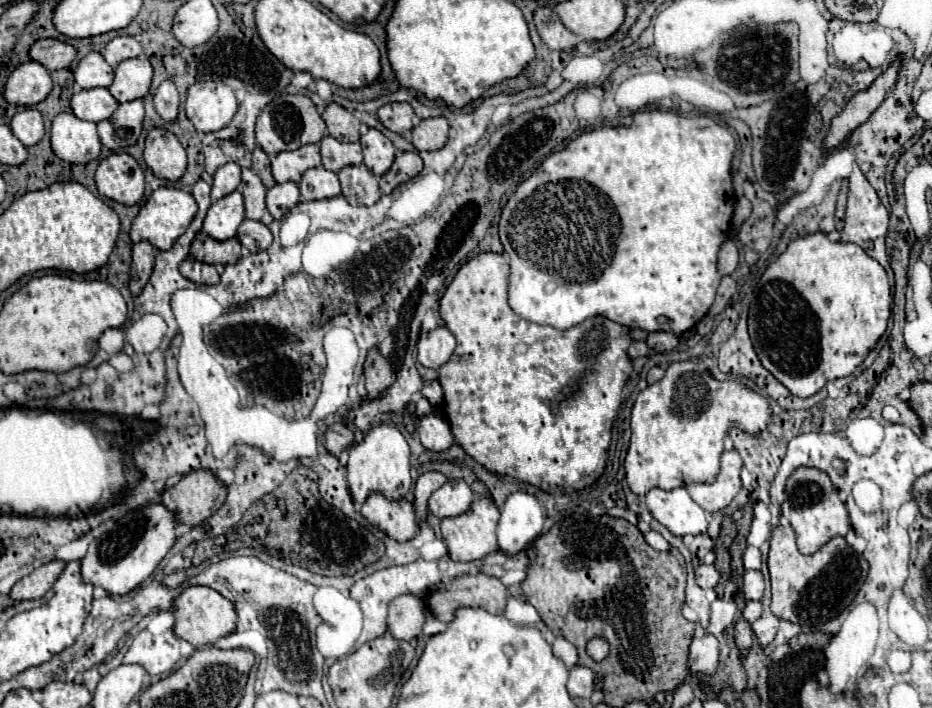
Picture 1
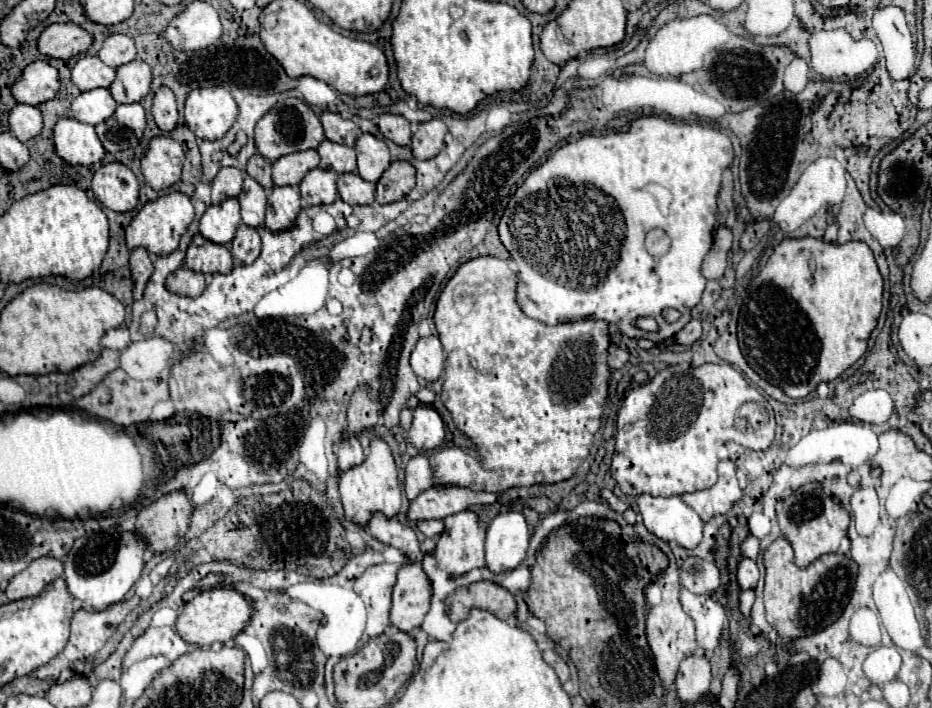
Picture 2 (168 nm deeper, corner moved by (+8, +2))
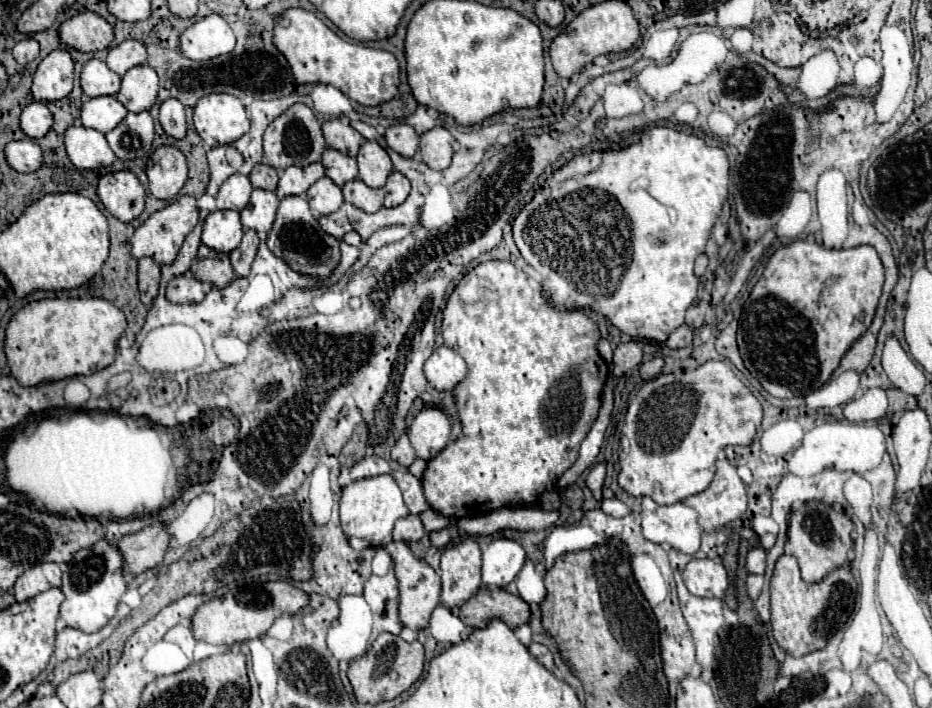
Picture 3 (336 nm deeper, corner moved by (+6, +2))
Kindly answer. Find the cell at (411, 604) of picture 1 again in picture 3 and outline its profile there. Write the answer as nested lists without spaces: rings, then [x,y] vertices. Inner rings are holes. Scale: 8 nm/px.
[[[390,542],[386,544],[396,568],[396,578],[400,584],[400,622],[410,630],[422,630],[428,626],[432,610],[440,602],[440,576],[422,560],[418,560],[406,542]]]

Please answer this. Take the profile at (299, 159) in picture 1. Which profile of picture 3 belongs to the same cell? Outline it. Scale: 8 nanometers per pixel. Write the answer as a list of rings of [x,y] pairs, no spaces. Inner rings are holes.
[[[320,162],[310,164],[306,168],[290,166],[290,168],[286,168],[286,170],[280,172],[280,182],[278,182],[276,194],[278,194],[278,198],[302,196],[322,176],[324,176],[324,166]]]

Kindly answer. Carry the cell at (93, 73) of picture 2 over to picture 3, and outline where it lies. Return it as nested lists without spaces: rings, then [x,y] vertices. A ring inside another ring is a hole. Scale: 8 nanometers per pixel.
[[[90,60],[84,64],[84,70],[80,74],[80,84],[86,96],[98,98],[98,96],[114,96],[120,90],[122,78],[114,74],[104,62]]]

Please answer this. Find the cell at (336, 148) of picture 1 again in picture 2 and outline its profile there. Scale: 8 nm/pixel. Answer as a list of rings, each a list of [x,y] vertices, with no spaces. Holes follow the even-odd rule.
[[[322,140],[318,146],[320,154],[320,168],[332,172],[354,172],[356,170],[356,152],[344,144],[336,144],[332,140]]]

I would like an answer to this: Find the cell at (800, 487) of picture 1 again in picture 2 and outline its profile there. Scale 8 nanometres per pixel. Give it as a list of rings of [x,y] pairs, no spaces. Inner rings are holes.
[[[806,482],[796,488],[786,500],[782,500],[782,506],[778,508],[778,524],[782,534],[790,540],[794,548],[796,564],[804,568],[822,554],[838,552],[840,540],[846,536],[850,524],[850,514],[826,496],[820,482]]]

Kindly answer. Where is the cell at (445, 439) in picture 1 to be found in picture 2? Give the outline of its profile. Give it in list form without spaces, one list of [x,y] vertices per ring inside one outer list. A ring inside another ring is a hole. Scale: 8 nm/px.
[[[418,406],[414,410],[412,428],[408,430],[410,442],[418,450],[434,450],[444,442],[444,422],[440,414],[432,406]]]

